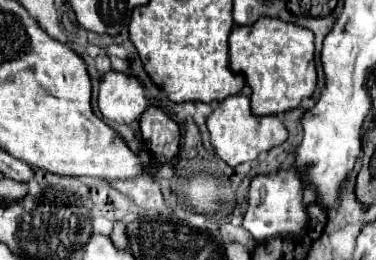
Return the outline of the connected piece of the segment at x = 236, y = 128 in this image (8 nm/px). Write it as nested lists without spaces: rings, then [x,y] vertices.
[[[232,95],[220,101],[214,109],[214,113],[206,121],[212,145],[220,159],[224,159],[228,165],[240,165],[246,161],[254,161],[260,157],[260,153],[270,151],[272,147],[286,141],[288,131],[278,115],[254,115],[250,111],[250,97],[248,95]]]

